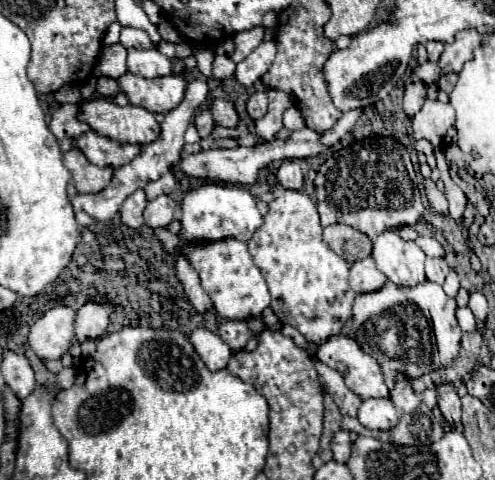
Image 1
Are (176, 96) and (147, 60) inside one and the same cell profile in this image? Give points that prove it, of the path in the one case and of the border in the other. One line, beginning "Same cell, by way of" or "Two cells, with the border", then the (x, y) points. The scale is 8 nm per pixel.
Two cells, with the border (127, 72), (133, 73), (134, 75), (138, 75), (138, 77), (145, 77), (146, 79), (155, 79), (156, 77), (167, 77), (168, 75), (173, 75)

